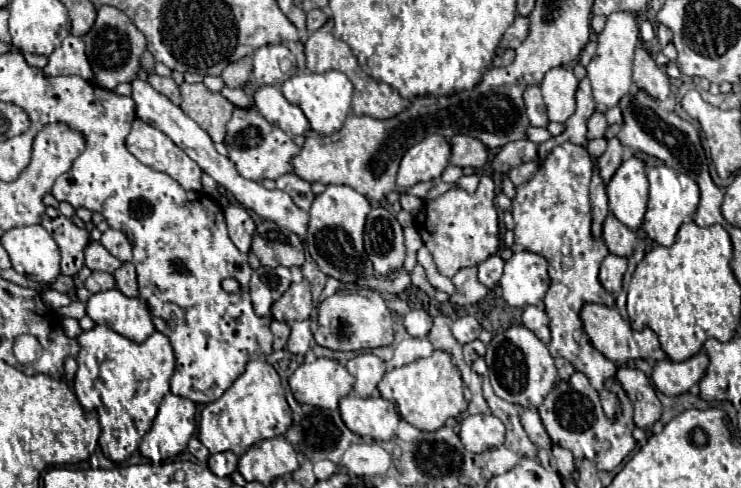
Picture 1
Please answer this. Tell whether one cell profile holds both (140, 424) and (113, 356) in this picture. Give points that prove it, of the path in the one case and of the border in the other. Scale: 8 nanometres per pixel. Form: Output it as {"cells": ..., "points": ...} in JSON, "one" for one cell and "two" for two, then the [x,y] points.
{"cells":"one","points":[[141,424],[146,421],[127,404],[128,388],[127,369]]}

